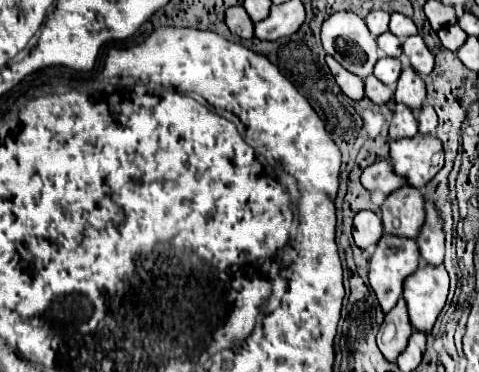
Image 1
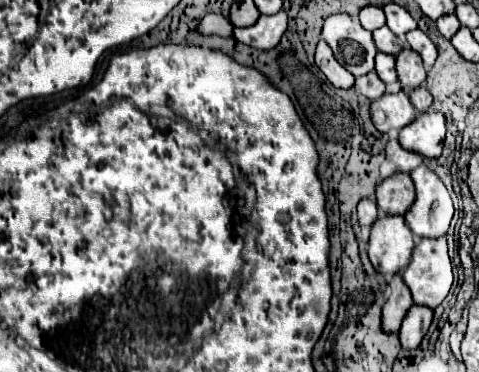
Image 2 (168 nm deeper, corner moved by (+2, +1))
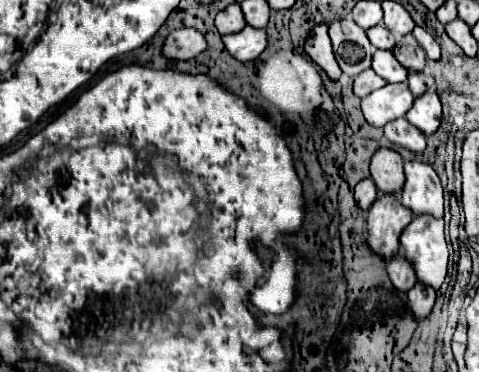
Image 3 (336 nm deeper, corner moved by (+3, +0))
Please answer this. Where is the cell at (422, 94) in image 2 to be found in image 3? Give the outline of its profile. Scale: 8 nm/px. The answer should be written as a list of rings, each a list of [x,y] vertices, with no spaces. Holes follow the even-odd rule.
[[[423,71],[421,73],[409,73],[407,83],[409,83],[409,91],[413,93],[413,97],[421,97],[429,89],[433,89],[433,85],[435,85],[433,77],[427,75],[427,73],[423,73]]]

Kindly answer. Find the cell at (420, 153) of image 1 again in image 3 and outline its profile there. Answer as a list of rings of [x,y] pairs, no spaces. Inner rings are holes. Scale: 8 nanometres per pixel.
[[[425,93],[415,99],[413,109],[407,113],[407,121],[415,125],[423,135],[433,135],[441,125],[441,101],[435,93]]]

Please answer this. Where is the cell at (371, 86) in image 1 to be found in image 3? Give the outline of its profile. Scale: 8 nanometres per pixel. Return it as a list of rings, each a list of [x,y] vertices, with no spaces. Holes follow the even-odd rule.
[[[367,69],[365,73],[361,73],[357,79],[355,79],[355,83],[353,83],[353,93],[357,95],[357,97],[367,97],[369,93],[373,93],[375,89],[381,89],[381,87],[385,87],[387,83],[373,71],[373,69]]]

